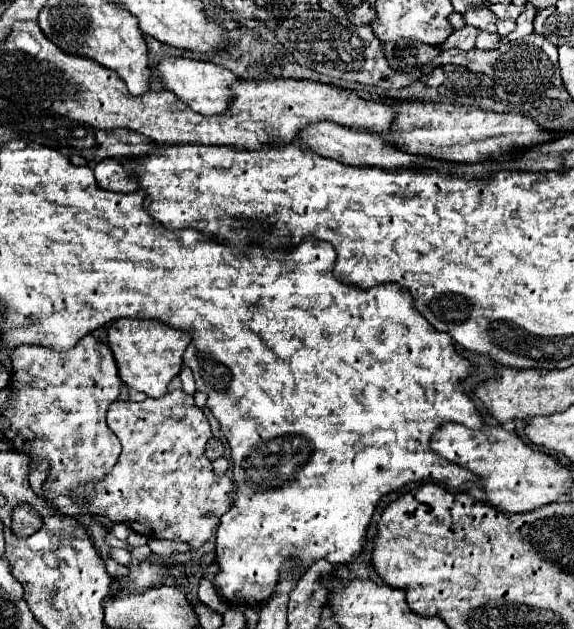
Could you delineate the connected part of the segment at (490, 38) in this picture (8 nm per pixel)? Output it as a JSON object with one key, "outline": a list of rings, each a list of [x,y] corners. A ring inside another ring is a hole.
{"outline":[[[480,31],[478,33],[478,37],[476,37],[476,47],[478,49],[490,49],[490,47],[494,47],[494,43],[498,41],[498,33],[494,33],[494,35],[490,35],[490,33],[486,33],[486,31]]]}

